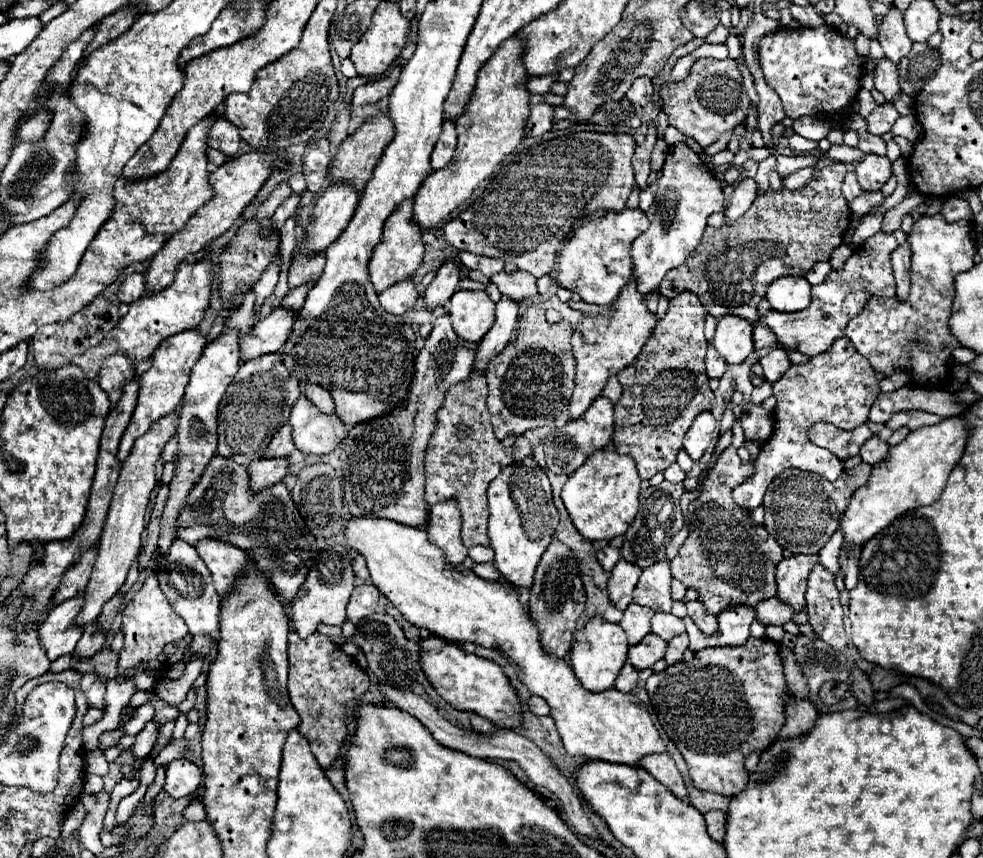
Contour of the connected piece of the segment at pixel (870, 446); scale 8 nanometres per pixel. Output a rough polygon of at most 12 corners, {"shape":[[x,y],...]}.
{"shape":[[878,436],[866,440],[860,456],[868,464],[886,460],[888,444]]}

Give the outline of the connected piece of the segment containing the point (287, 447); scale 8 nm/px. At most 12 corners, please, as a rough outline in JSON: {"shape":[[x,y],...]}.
{"shape":[[284,424],[270,440],[264,456],[280,458],[294,450],[290,426]]}

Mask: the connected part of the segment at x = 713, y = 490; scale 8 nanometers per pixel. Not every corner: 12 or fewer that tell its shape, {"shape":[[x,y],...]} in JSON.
{"shape":[[728,446],[688,506],[672,576],[708,614],[776,596],[782,546],[732,488]]}

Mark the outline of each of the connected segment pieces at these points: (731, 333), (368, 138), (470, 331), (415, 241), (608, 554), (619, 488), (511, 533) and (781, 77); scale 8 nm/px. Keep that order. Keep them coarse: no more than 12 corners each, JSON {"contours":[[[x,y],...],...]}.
{"contours":[[[722,316],[712,344],[728,364],[754,352],[752,324]],[[388,112],[366,118],[338,146],[334,182],[360,190],[394,138]],[[484,290],[450,298],[454,332],[480,342],[494,324],[494,302]],[[412,200],[388,216],[368,260],[378,294],[406,280],[424,256]],[[606,546],[596,552],[602,568],[610,572],[620,560],[620,550]],[[596,450],[562,500],[586,540],[622,536],[638,514],[630,456]],[[534,456],[488,488],[496,568],[516,586],[558,528],[546,472]],[[828,24],[766,34],[786,116],[848,110],[864,58]]]}

